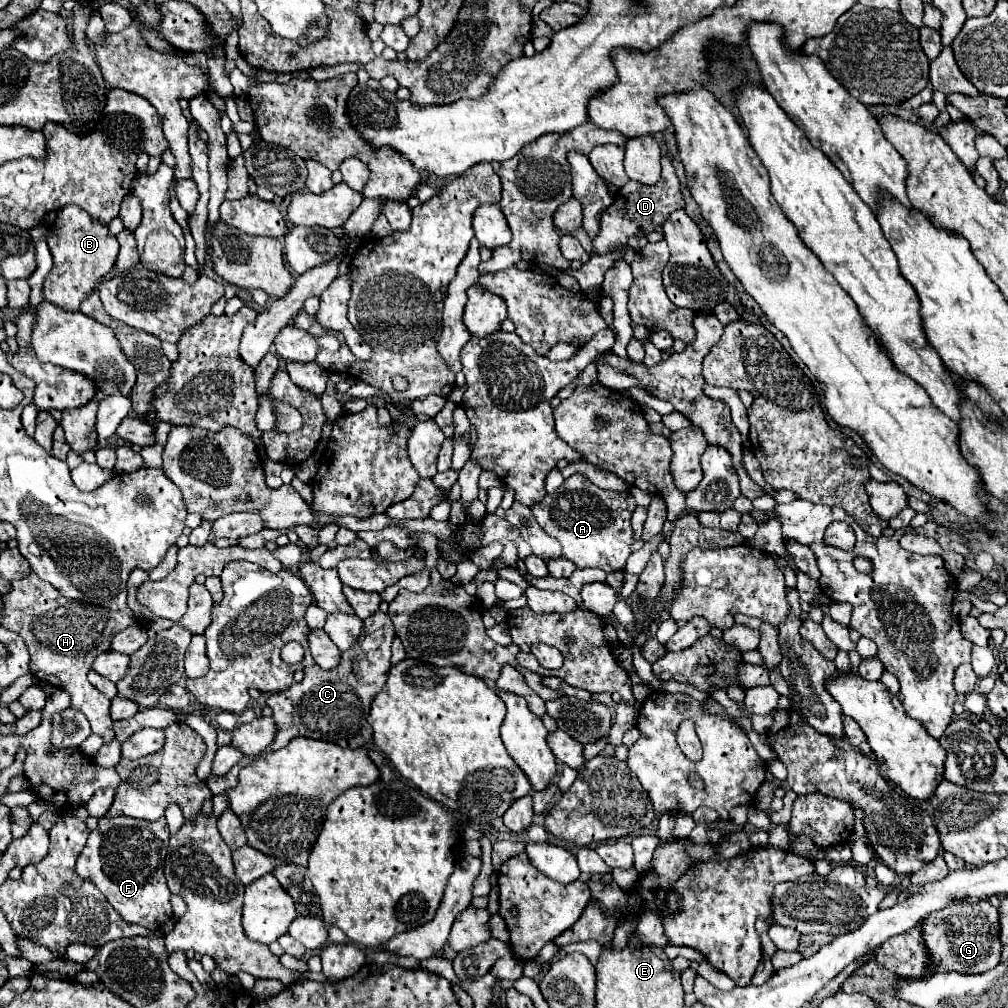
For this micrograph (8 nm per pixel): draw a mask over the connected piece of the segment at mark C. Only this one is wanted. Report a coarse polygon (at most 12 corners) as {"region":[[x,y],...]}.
{"region":[[364,620],[336,670],[272,694],[278,734],[360,748],[390,668],[396,628]]}

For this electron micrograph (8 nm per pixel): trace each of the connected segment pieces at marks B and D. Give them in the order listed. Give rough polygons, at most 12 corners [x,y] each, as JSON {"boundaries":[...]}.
{"boundaries":[[[74,204],[46,236],[44,298],[68,312],[112,270],[120,244]],[[670,158],[654,186],[630,180],[604,210],[594,250],[648,236],[684,208]]]}

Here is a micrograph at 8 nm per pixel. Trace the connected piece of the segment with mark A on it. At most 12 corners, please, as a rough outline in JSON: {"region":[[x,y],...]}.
{"region":[[574,474],[532,504],[578,568],[624,570],[630,492]]}

